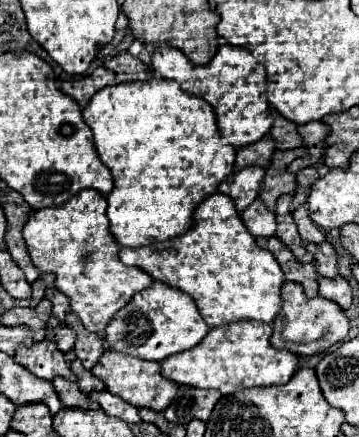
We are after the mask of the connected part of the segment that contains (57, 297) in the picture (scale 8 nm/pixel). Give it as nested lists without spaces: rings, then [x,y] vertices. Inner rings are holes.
[[[48,288],[46,298],[52,302],[52,316],[56,316],[60,324],[64,324],[64,316],[66,316],[66,312],[70,308],[70,300],[56,288]]]

